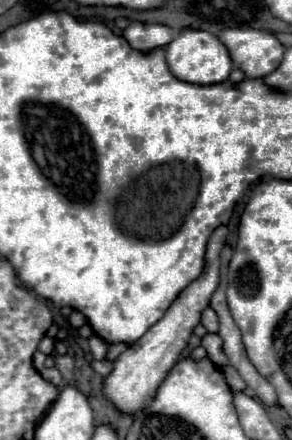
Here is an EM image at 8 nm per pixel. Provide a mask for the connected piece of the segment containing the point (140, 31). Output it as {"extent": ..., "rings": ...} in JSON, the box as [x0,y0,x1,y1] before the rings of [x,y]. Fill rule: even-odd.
{"extent":[123,23,173,53],"rings":[[[131,23],[125,31],[123,37],[127,39],[127,43],[141,51],[141,53],[149,53],[151,49],[157,47],[165,47],[169,41],[173,41],[173,29],[167,25],[159,25],[159,23]]]}

